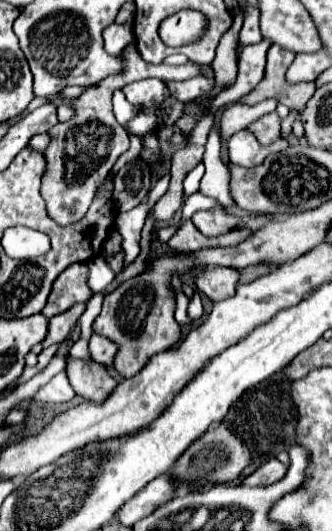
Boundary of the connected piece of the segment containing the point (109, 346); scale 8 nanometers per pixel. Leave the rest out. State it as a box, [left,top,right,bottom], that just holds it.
[88,334,116,364]

